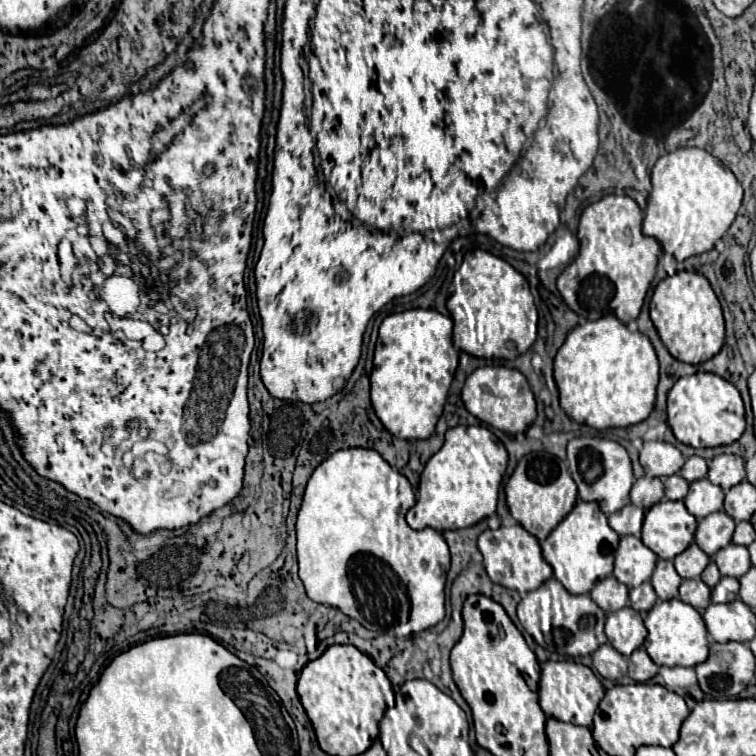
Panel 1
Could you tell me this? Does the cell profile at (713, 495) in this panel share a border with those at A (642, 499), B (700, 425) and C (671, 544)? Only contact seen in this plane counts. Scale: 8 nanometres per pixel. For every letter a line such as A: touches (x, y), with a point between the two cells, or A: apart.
A: apart
B: apart
C: touches (688, 510)

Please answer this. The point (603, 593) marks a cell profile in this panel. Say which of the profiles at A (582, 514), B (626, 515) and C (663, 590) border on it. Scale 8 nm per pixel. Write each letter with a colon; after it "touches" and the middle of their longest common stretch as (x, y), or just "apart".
A: touches (599, 580)
B: apart
C: apart

